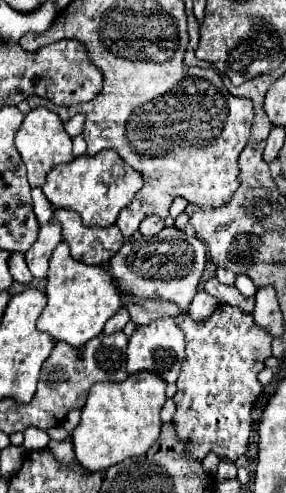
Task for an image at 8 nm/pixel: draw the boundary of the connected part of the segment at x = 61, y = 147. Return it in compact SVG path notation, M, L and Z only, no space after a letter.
M38 107L38 109L32 109L18 133L16 133L16 149L28 169L28 183L30 187L42 187L46 183L46 175L48 171L54 167L54 165L60 165L60 163L70 163L74 161L74 155L72 155L72 139L70 135L66 133L62 121L56 117L56 113L44 109L44 107Z

